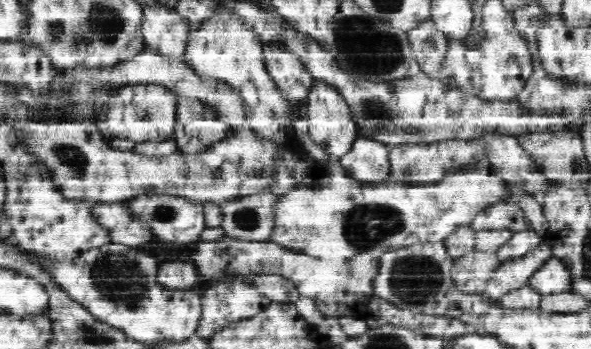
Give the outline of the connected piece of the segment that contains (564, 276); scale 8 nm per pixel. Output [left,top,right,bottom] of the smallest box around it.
[527,256,570,295]

